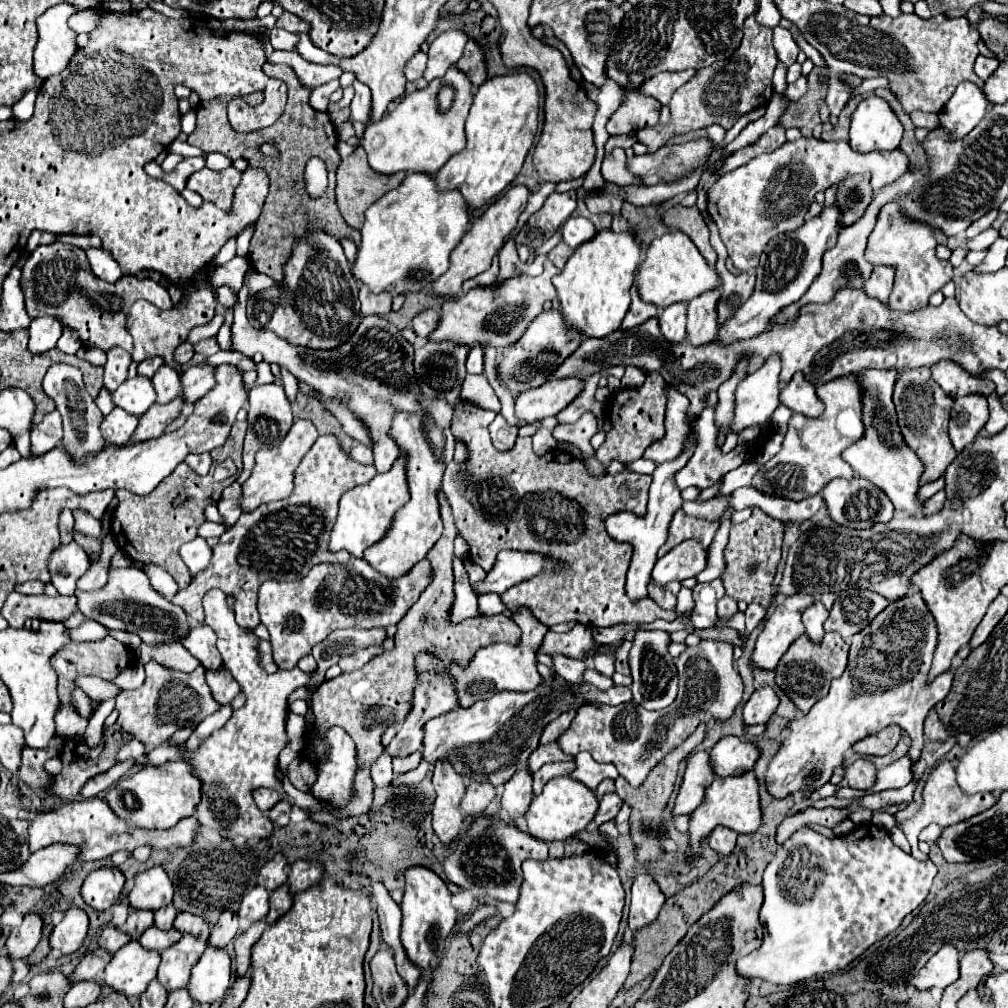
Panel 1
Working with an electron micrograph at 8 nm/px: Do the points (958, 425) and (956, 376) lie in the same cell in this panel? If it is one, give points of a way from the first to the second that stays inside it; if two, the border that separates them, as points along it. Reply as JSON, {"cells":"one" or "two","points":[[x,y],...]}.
{"cells":"two","points":[[954,399],[956,397],[965,397],[971,394],[980,394],[986,397]]}

